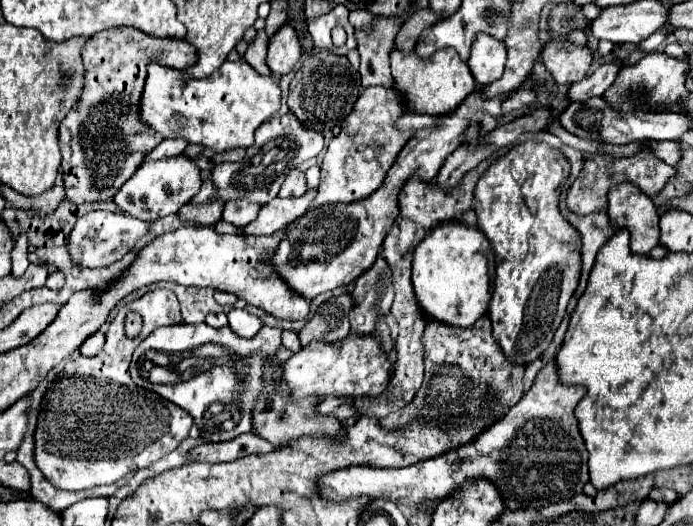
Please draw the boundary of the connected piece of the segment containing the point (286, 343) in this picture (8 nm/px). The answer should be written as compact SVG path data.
M283 331L283 347L289 349L289 351L293 351L293 353L297 353L297 351L301 349L297 333L293 333L293 331Z

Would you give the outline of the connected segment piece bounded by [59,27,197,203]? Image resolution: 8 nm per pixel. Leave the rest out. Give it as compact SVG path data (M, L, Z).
M115 27L95 33L85 49L85 83L77 105L59 125L63 153L63 179L67 199L73 203L93 203L111 199L117 189L139 169L143 157L161 143L151 129L137 121L137 101L149 63L185 69L193 63L193 45L179 39L147 35L133 27Z

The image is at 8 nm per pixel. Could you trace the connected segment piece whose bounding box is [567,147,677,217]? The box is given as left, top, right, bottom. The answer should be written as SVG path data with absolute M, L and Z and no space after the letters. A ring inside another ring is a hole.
M649 147L639 149L635 155L631 157L613 157L609 153L597 153L591 159L587 159L583 163L583 169L579 173L579 177L575 179L575 183L569 187L567 191L567 207L583 217L583 215L591 215L597 211L607 211L607 193L613 185L631 181L635 185L639 185L641 191L645 191L645 195L655 197L671 177L675 177L675 167L663 163L661 159L655 157L655 153Z

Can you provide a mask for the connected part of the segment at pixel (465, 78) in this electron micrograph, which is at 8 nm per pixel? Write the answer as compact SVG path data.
M441 49L441 53L435 53L429 61L421 61L415 53L391 51L391 73L407 113L413 115L449 115L477 89L467 63L463 63L451 49Z

